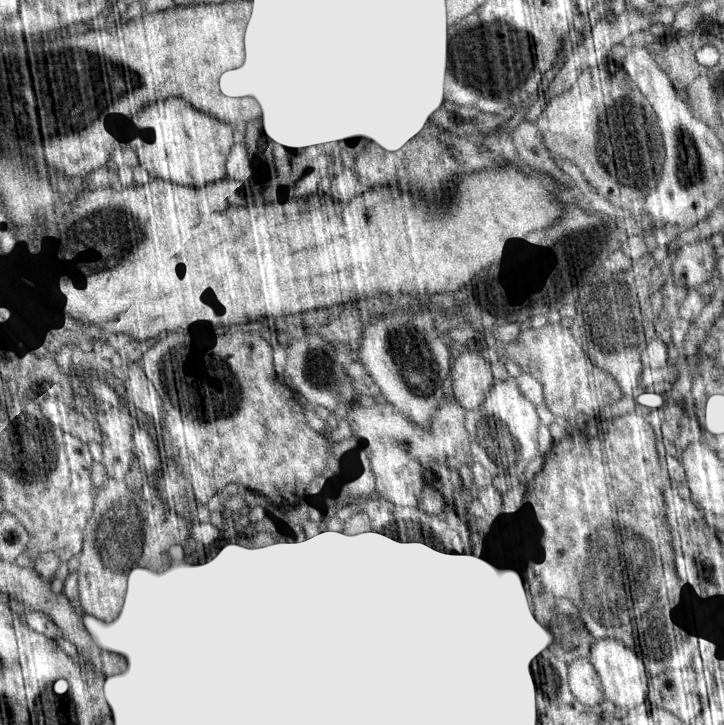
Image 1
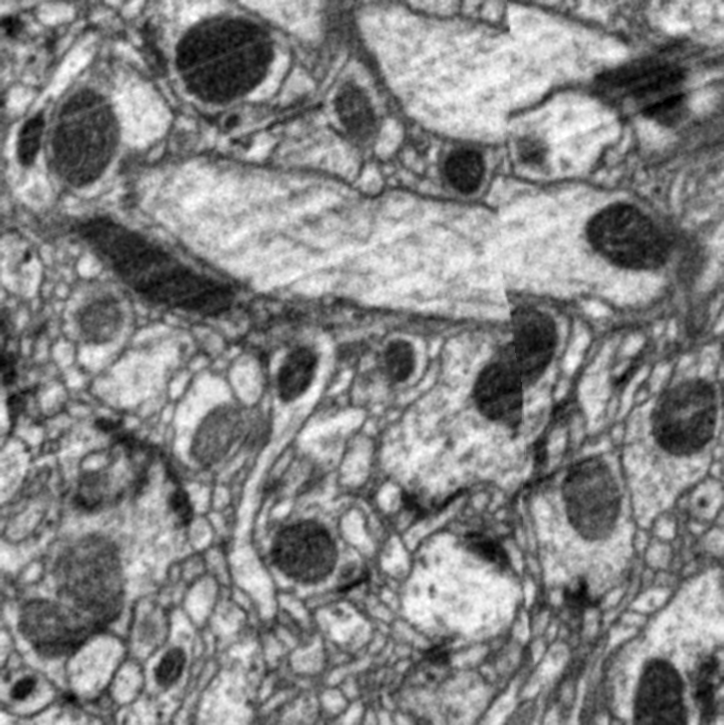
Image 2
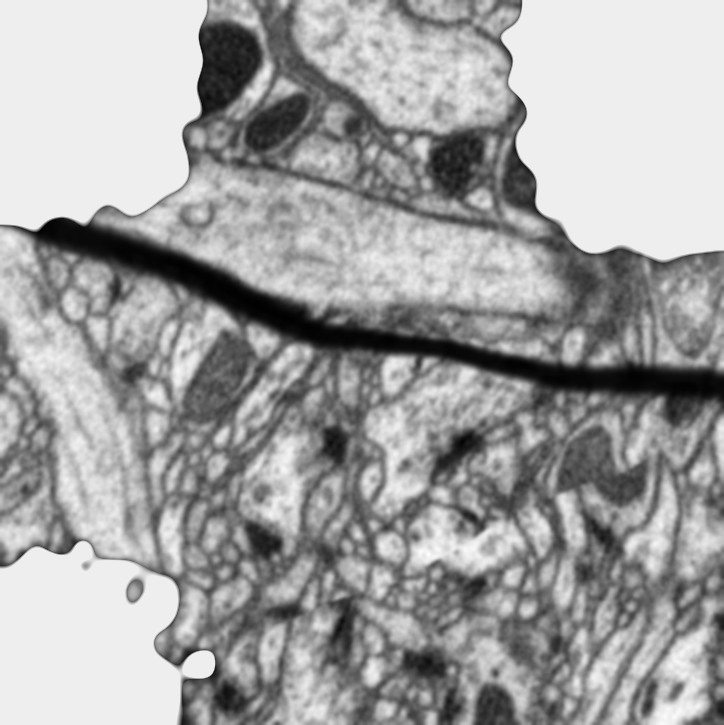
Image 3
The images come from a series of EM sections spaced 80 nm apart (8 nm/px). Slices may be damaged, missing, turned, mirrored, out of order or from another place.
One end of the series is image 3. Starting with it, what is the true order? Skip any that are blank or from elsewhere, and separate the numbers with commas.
3, 2, 1

